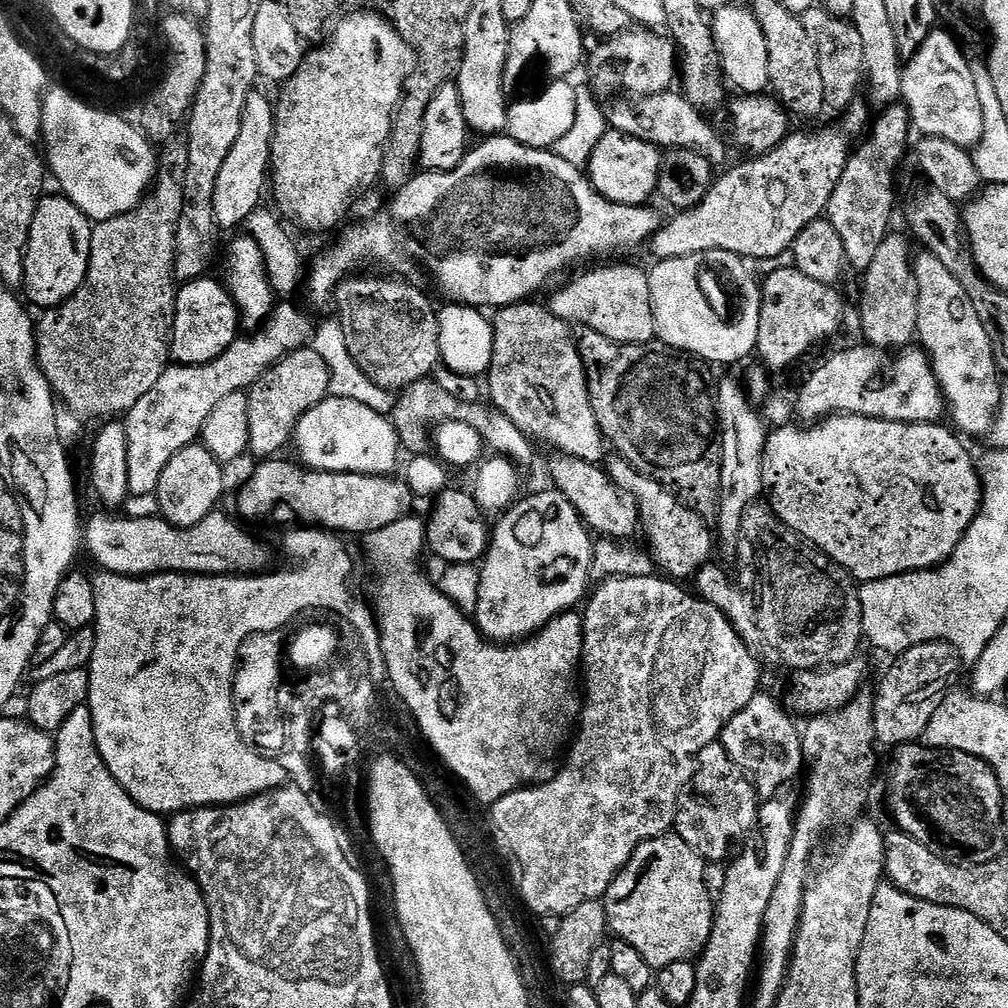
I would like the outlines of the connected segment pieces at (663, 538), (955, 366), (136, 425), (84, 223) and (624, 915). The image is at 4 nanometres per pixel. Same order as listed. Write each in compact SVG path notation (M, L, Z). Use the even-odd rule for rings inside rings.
M619 458L610 460L606 464L607 474L636 503L643 531L648 531L652 559L661 569L664 567L669 572L665 573L673 581L684 582L687 576L695 577L714 556L714 532L711 527L708 529L709 521L699 512L687 508L673 492L667 492L661 484L644 476L630 462Z
M924 250L915 257L914 267L920 295L916 326L918 344L932 361L950 416L952 412L951 423L955 431L965 437L987 437L1000 408L1002 393L1000 376L996 373L998 356L988 326L982 324L973 303L966 298L960 283L942 266L940 259Z
M282 303L275 309L274 315L255 333L253 340L237 338L229 348L218 358L208 364L186 364L183 366L169 366L154 382L150 394L146 394L126 413L128 425L128 449L130 450L130 486L129 493L134 496L151 496L155 493L158 482L162 478L162 470L166 470L166 462L178 454L186 446L200 440L200 431L204 428L206 418L210 418L210 410L235 392L244 392L260 379L268 368L272 368L283 356L295 352L297 348L305 347L314 332L314 324L307 320L292 304Z
M63 194L55 195L45 195L36 205L34 222L30 226L28 235L28 249L24 251L24 288L26 293L28 292L29 298L40 307L40 310L59 308L61 304L71 298L84 285L90 262L93 221L88 219L85 212L78 210L78 206L73 200Z
M669 834L667 836L659 836L653 840L647 840L644 844L638 845L634 850L634 854L628 860L626 867L619 872L614 878L614 882L608 887L608 892L602 897L604 909L608 911L608 926L609 929L619 939L630 942L630 946L634 946L634 950L638 950L638 954L642 954L642 958L646 958L646 962L654 969L659 970L670 966L670 962L682 962L683 960L692 960L699 957L700 953L704 951L704 947L708 945L708 939L712 933L712 926L714 923L714 896L708 893L708 880L704 877L704 867L706 861L700 855L697 849L693 848L687 839L684 840L677 834Z

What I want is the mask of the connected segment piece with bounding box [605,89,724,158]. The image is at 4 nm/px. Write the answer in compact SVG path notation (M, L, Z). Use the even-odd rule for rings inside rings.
M668 89L658 95L623 99L605 109L606 121L613 131L660 148L686 148L707 158L712 156L712 152L720 152L724 148L723 140L703 117L703 111L696 108L681 91Z

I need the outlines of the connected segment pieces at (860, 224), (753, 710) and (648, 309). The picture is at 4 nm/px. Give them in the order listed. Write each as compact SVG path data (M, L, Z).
M900 104L887 105L879 117L875 117L868 135L852 151L845 173L829 200L827 211L844 212L842 232L846 237L846 260L859 270L865 270L877 253L884 237L889 234L888 223L896 210L898 198L894 190L896 170L906 154L908 140L912 135L911 116L907 107Z
M757 694L752 701L743 708L738 714L734 714L728 721L728 725L721 732L719 743L729 752L740 765L740 768L758 785L758 796L761 801L770 800L777 792L785 787L787 780L795 778L805 767L803 752L801 747L801 725L793 719L787 708L779 699L775 700L772 696Z
M598 268L556 292L546 307L572 326L598 330L615 344L651 345L657 339L648 272L640 268Z

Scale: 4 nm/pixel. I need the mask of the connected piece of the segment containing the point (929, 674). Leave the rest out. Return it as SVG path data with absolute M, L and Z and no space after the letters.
M931 640L899 653L893 660L896 661L892 669L881 678L880 689L874 692L873 720L877 741L881 745L899 746L923 737L926 726L930 726L930 718L934 718L934 710L938 710L953 687L952 679L962 668L962 659L951 644Z

